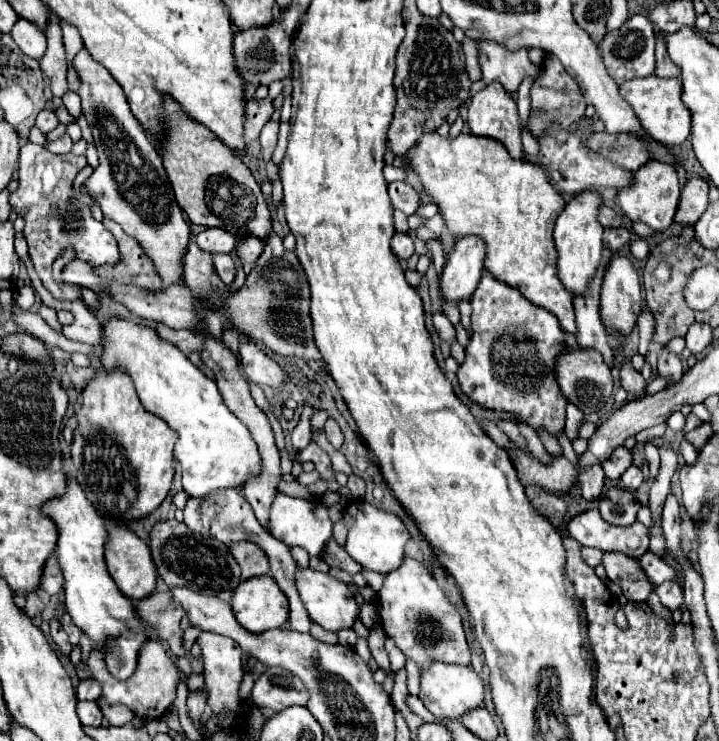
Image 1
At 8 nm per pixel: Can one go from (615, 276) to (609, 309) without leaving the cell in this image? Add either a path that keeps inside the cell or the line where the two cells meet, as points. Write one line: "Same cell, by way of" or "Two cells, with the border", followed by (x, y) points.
Same cell, by way of (612, 293)

